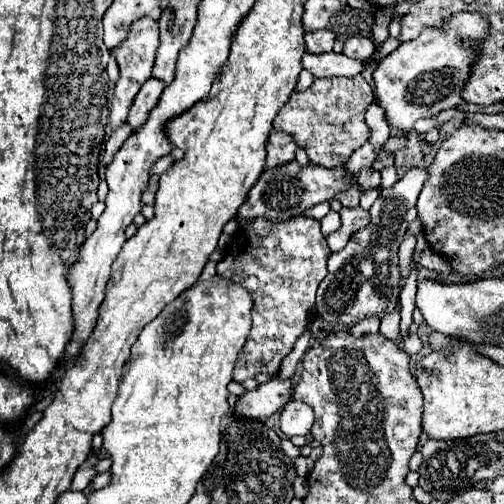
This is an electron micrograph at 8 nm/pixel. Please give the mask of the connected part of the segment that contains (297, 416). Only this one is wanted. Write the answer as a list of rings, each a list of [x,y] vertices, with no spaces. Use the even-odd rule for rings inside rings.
[[[300,400],[288,402],[288,406],[280,414],[280,430],[284,432],[286,438],[308,436],[312,424],[314,424],[314,410]]]

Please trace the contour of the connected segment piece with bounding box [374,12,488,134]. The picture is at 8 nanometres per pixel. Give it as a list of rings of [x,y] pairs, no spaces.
[[[464,12],[452,16],[444,30],[424,30],[420,38],[402,42],[388,54],[374,70],[374,102],[384,108],[388,124],[408,134],[414,130],[416,120],[438,116],[442,110],[462,104],[460,90],[468,80],[476,56],[474,44],[486,38],[486,34],[486,18],[482,14]]]

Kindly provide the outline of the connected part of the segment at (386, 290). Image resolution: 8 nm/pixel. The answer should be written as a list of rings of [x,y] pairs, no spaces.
[[[422,166],[412,168],[406,172],[406,176],[402,180],[398,180],[394,186],[380,190],[378,200],[374,202],[374,206],[370,208],[370,224],[366,228],[360,228],[352,234],[350,242],[346,244],[346,248],[342,248],[340,252],[334,252],[328,260],[328,276],[320,282],[318,286],[318,298],[316,298],[316,312],[318,316],[322,316],[326,322],[336,322],[336,324],[346,324],[346,326],[354,326],[356,322],[376,316],[382,318],[384,312],[390,312],[398,306],[400,302],[400,270],[398,270],[398,248],[402,244],[404,232],[408,228],[408,224],[416,218],[416,200],[418,194],[422,190],[422,184],[426,180],[426,170]]]

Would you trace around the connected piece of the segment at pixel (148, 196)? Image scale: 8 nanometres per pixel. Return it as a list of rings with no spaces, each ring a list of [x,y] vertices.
[[[152,176],[148,182],[148,188],[142,196],[142,214],[150,220],[154,216],[154,198],[156,198],[156,190],[158,190],[158,178]]]

